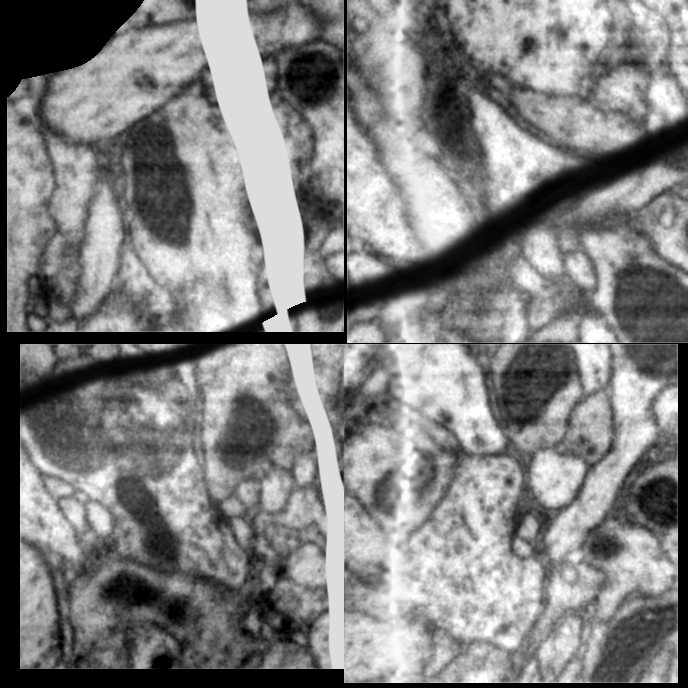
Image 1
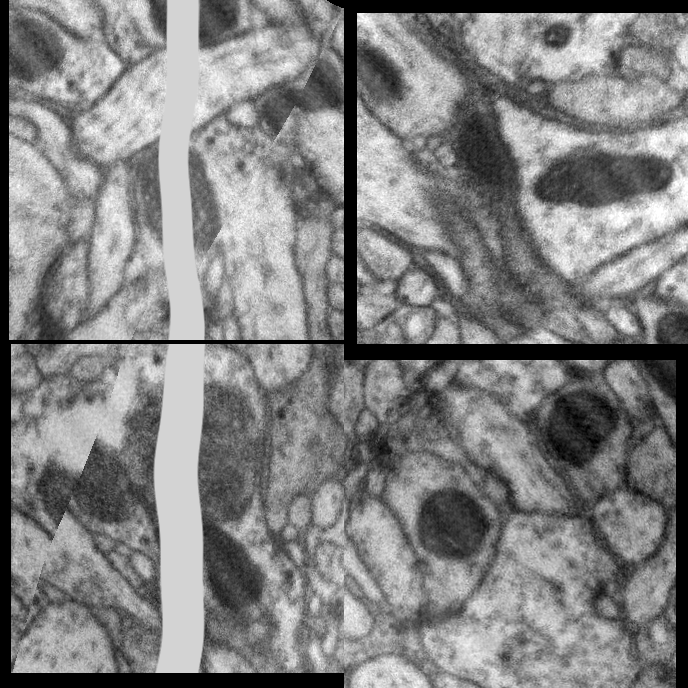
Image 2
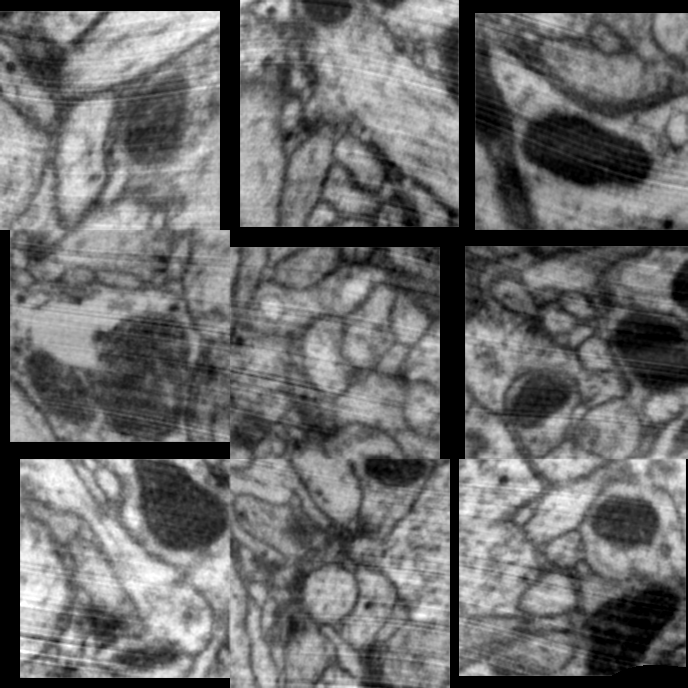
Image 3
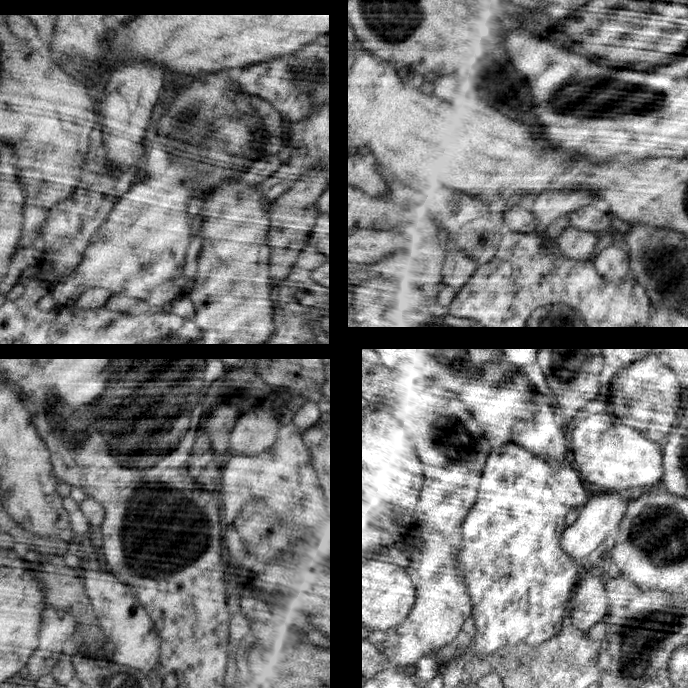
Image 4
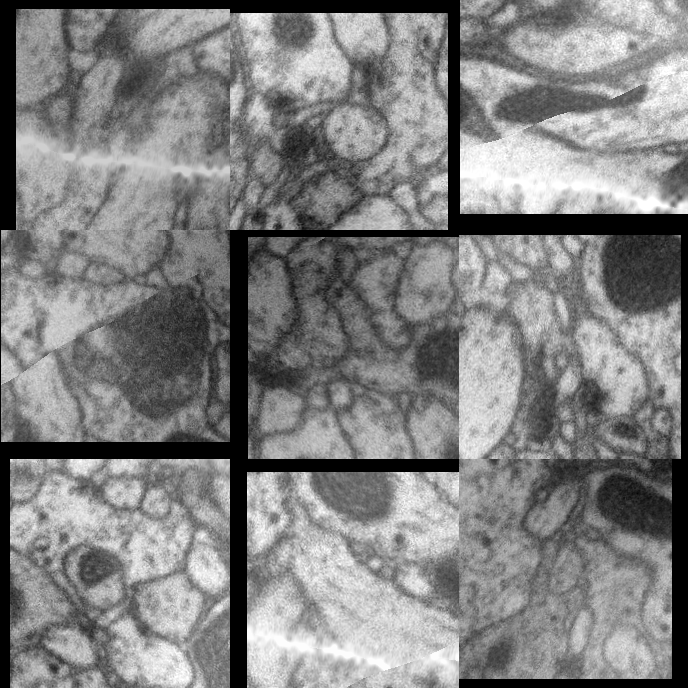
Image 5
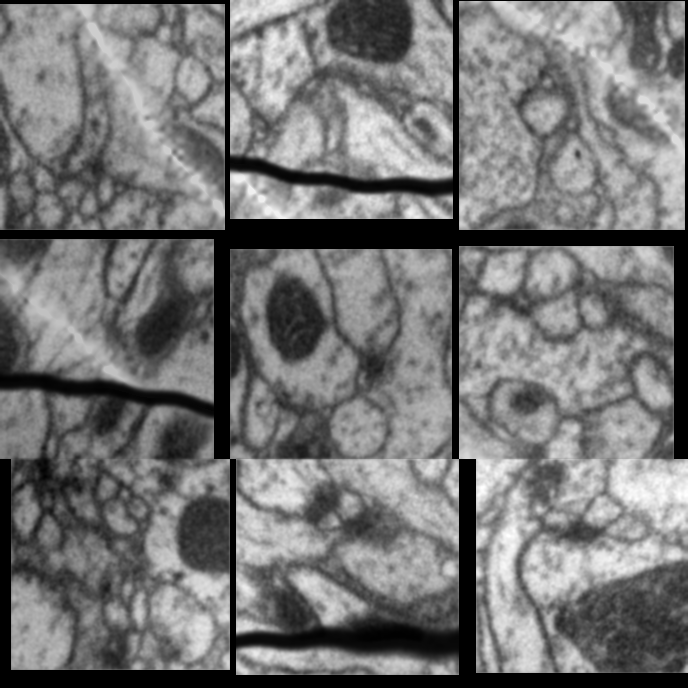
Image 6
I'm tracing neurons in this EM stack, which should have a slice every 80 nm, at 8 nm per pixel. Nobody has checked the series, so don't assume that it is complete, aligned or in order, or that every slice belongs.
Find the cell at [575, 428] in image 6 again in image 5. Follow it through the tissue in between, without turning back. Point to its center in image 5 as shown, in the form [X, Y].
[141, 659]

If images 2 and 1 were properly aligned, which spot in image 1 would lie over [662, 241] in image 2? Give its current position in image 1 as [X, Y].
[617, 189]

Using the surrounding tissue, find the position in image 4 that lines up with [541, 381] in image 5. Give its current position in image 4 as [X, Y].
[54, 629]

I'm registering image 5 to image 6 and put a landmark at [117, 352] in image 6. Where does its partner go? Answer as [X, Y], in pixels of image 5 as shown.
[94, 103]

